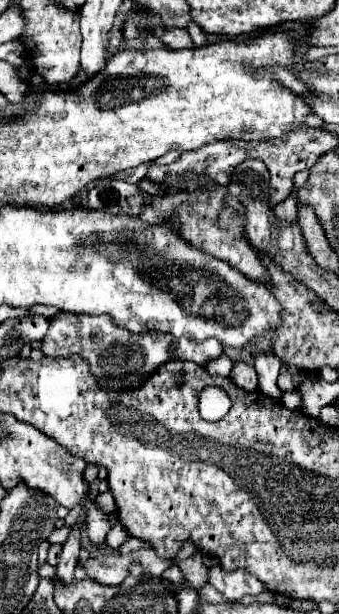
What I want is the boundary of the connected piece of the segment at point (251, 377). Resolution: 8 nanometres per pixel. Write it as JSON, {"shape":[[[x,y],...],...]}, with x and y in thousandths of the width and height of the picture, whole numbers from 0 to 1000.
{"shape":[[[699,588],[687,594],[687,604],[681,604],[681,617],[699,630],[711,630],[723,637],[746,638],[761,634],[758,607],[746,594],[735,591],[717,591],[717,588]]]}

